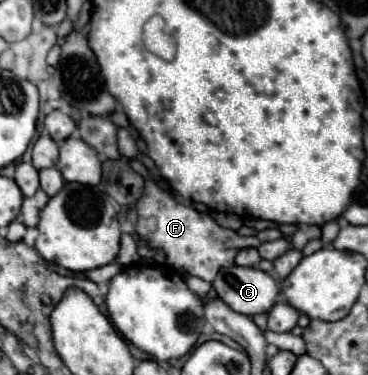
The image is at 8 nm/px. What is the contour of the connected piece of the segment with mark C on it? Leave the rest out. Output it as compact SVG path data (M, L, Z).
M239 265L223 267L213 281L213 289L233 311L249 317L267 313L279 295L279 283L269 273Z

